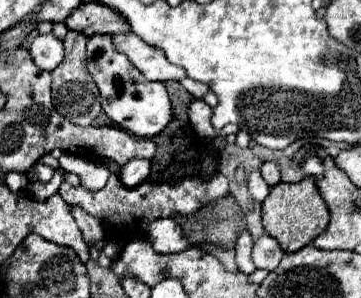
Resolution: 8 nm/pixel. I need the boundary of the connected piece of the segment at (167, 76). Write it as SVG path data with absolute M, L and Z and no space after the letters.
M126 33L126 35L114 35L114 43L126 57L150 79L150 81L180 81L186 77L186 73L172 65L162 49L156 49L148 43L144 43L138 35Z

